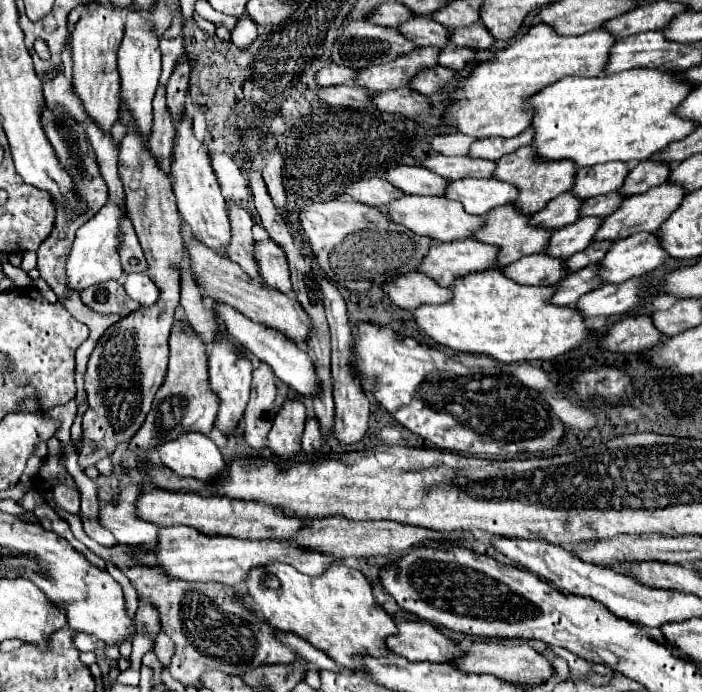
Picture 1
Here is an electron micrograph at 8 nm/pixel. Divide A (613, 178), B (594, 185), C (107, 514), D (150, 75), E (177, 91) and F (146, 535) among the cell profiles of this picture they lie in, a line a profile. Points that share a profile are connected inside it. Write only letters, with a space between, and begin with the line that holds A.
A B
C F
D
E

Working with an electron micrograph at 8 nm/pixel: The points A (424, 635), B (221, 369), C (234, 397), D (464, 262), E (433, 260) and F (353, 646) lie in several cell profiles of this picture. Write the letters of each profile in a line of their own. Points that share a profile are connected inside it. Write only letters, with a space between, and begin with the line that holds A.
A
B C
D E
F

